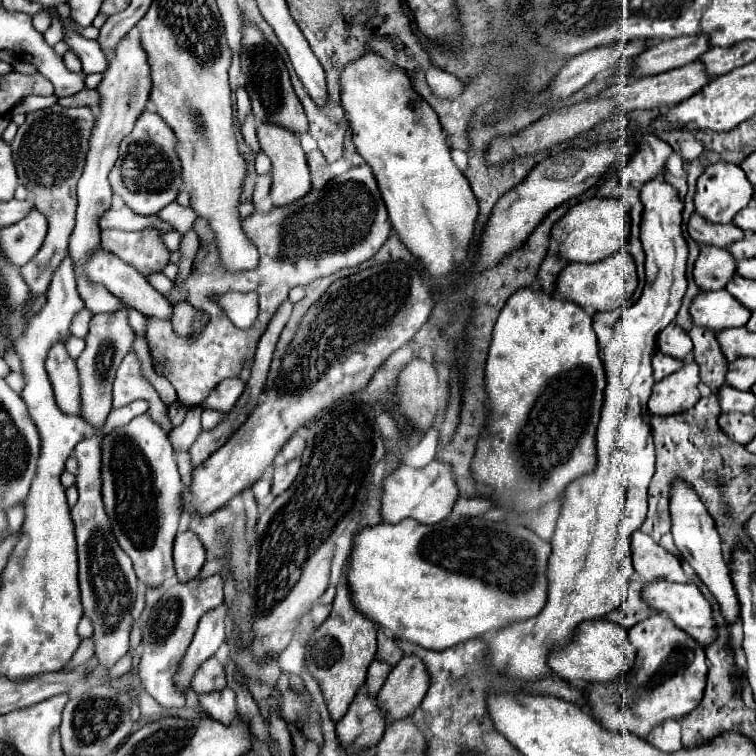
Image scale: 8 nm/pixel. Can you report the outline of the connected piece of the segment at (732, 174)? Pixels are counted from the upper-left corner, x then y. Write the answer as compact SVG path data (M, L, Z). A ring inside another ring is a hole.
M713 163L697 181L695 193L695 213L713 223L733 223L735 213L739 213L753 199L753 185L745 177L745 171L733 163Z

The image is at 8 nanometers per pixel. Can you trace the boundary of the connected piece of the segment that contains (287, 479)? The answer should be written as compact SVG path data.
M293 459L293 461L289 461L289 463L283 465L283 467L275 467L271 493L273 493L273 495L281 495L281 493L293 483L293 479L297 477L299 467L301 467L301 461L299 461L299 459Z

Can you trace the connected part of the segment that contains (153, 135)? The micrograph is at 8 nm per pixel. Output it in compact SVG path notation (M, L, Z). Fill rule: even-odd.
M151 111L141 113L133 131L119 145L119 159L109 173L113 193L121 195L137 215L155 215L173 203L181 191L181 159L177 155L177 137L171 127Z

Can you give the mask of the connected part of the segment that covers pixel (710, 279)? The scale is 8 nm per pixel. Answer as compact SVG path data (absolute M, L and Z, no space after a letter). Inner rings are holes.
M703 245L693 269L693 277L703 291L717 291L725 289L729 279L735 275L735 269L737 261L735 257L729 257L727 249Z

